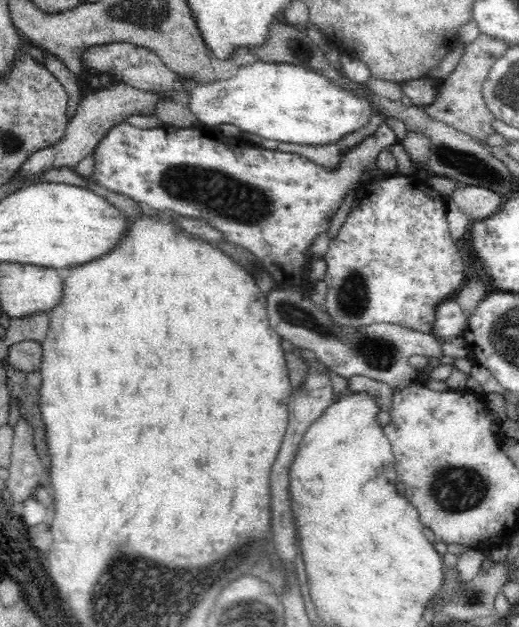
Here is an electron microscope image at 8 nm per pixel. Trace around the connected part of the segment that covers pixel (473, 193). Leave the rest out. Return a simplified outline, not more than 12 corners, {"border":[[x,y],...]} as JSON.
{"border":[[458,186],[451,198],[469,218],[488,219],[502,196],[485,186]]}

